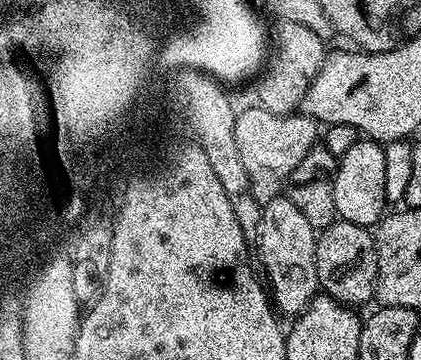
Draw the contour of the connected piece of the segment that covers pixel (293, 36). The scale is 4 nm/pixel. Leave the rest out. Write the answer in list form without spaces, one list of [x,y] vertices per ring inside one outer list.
[[[282,22],[278,26],[277,49],[279,54],[270,58],[269,64],[262,70],[259,81],[259,101],[262,108],[273,111],[273,115],[292,116],[302,106],[305,93],[319,74],[319,68],[325,60],[325,43],[309,27],[301,27],[301,23]]]

